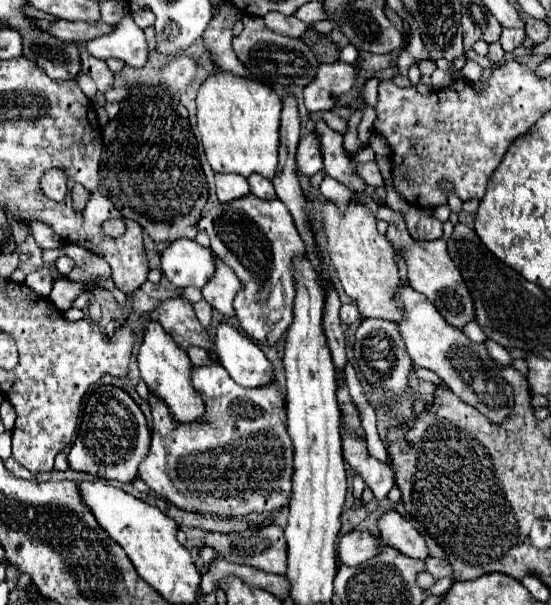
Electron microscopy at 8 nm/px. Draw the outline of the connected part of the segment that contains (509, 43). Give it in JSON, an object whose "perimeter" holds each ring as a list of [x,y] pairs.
{"perimeter":[[[503,28],[501,38],[499,38],[499,42],[501,42],[505,52],[511,52],[517,46],[521,46],[523,40],[525,40],[525,32],[523,30],[511,30],[511,28]]]}

